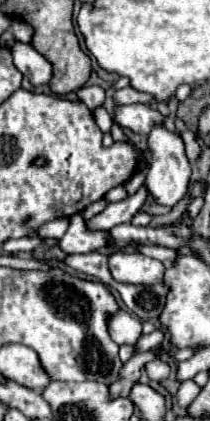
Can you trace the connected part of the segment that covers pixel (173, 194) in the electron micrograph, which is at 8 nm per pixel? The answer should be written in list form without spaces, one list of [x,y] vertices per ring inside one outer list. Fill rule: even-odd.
[[[165,126],[153,128],[147,142],[149,142],[149,150],[153,152],[153,162],[151,162],[147,180],[145,180],[151,192],[151,198],[163,206],[175,206],[187,194],[189,182],[191,182],[191,166],[185,156],[185,146],[181,138],[175,132],[165,130]]]

